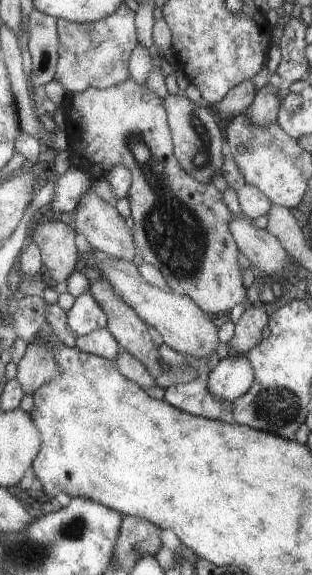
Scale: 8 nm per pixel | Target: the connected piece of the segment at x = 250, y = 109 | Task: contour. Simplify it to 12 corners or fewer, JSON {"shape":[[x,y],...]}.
{"shape":[[264,84],[245,111],[253,124],[275,121],[279,90]]}

